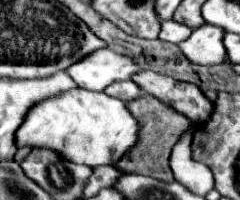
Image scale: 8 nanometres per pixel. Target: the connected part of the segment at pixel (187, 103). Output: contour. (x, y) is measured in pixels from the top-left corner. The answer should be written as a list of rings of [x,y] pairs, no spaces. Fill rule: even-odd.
[[[140,72],[134,82],[148,94],[168,102],[174,110],[180,110],[194,124],[204,124],[212,114],[212,102],[204,96],[204,92],[190,82],[178,82],[170,76],[158,72]]]

